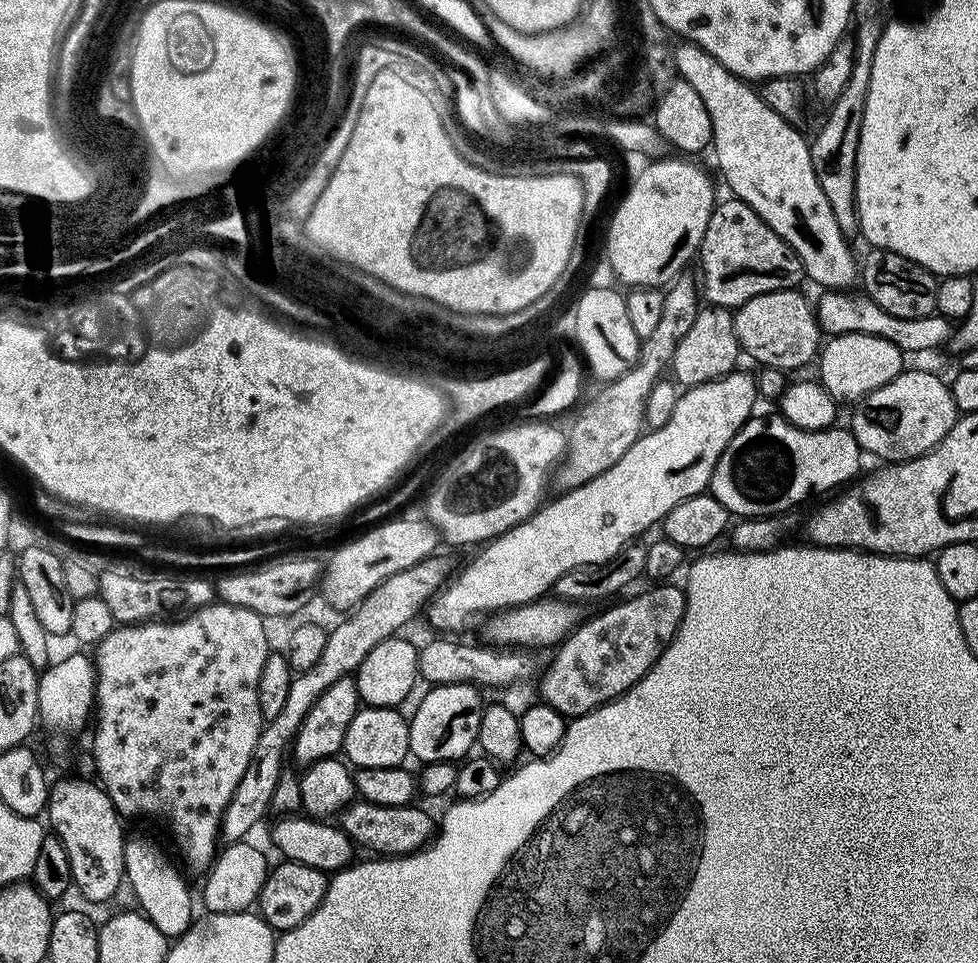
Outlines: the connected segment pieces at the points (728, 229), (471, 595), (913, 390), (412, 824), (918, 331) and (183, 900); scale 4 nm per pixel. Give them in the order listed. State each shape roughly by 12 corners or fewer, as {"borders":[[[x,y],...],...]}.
{"borders":[[[721,199],[700,243],[713,308],[799,289],[794,250],[746,202]],[[750,371],[687,389],[602,474],[487,541],[426,617],[547,597],[711,485]],[[899,372],[851,412],[880,462],[913,460],[958,419],[951,387]],[[357,799],[339,813],[353,845],[407,856],[434,836],[412,804]],[[824,290],[815,301],[821,333],[857,332],[905,354],[949,343],[953,321],[894,318],[863,294]],[[129,837],[124,873],[165,939],[194,922],[192,896],[154,844]]]}

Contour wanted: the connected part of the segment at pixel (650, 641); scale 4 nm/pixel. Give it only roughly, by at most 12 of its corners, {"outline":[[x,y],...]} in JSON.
{"outline":[[652,586],[573,628],[539,699],[575,718],[633,688],[684,617]]}

